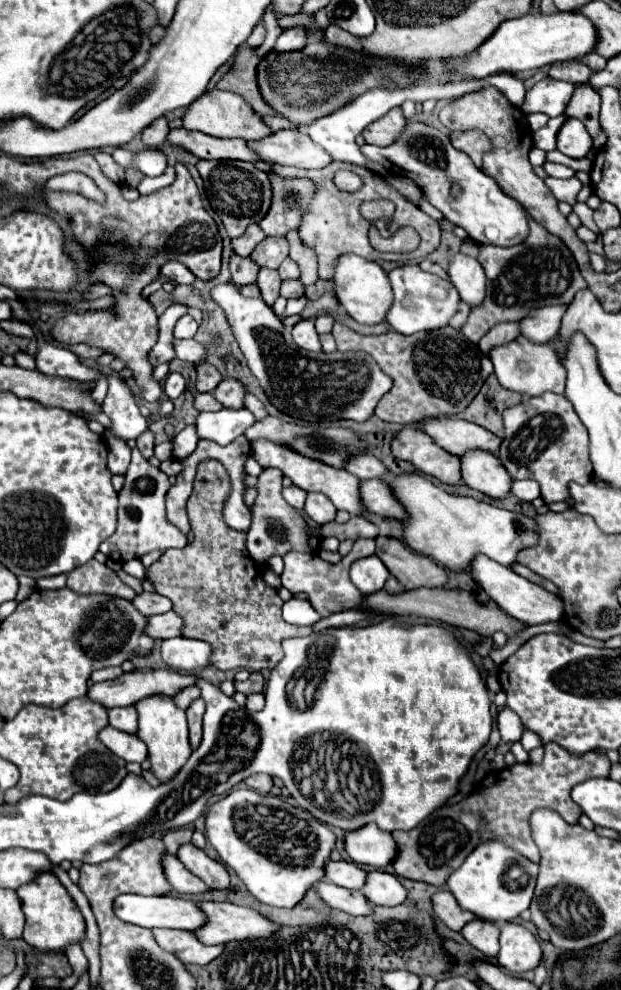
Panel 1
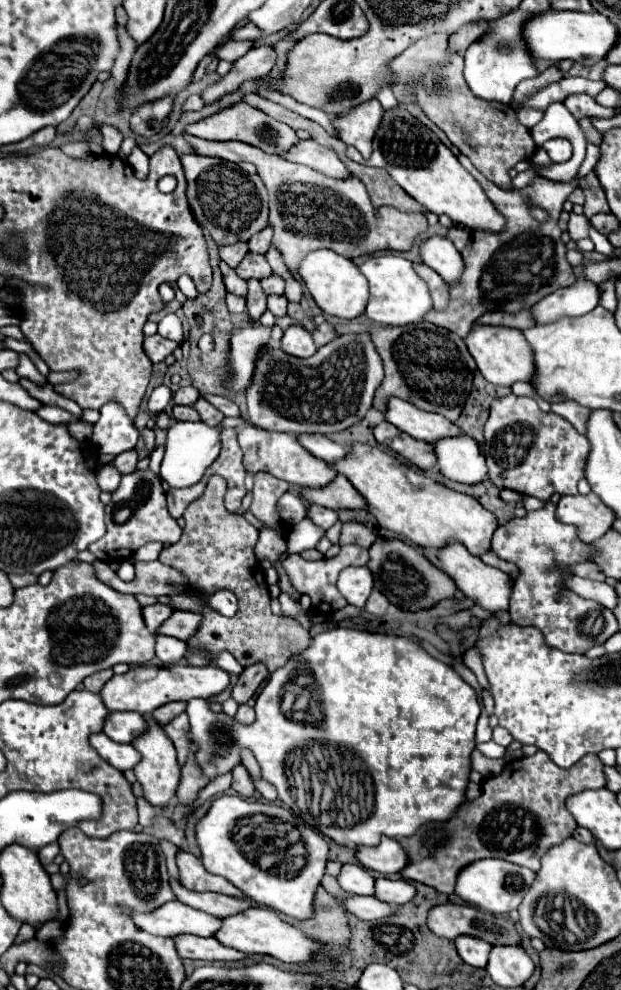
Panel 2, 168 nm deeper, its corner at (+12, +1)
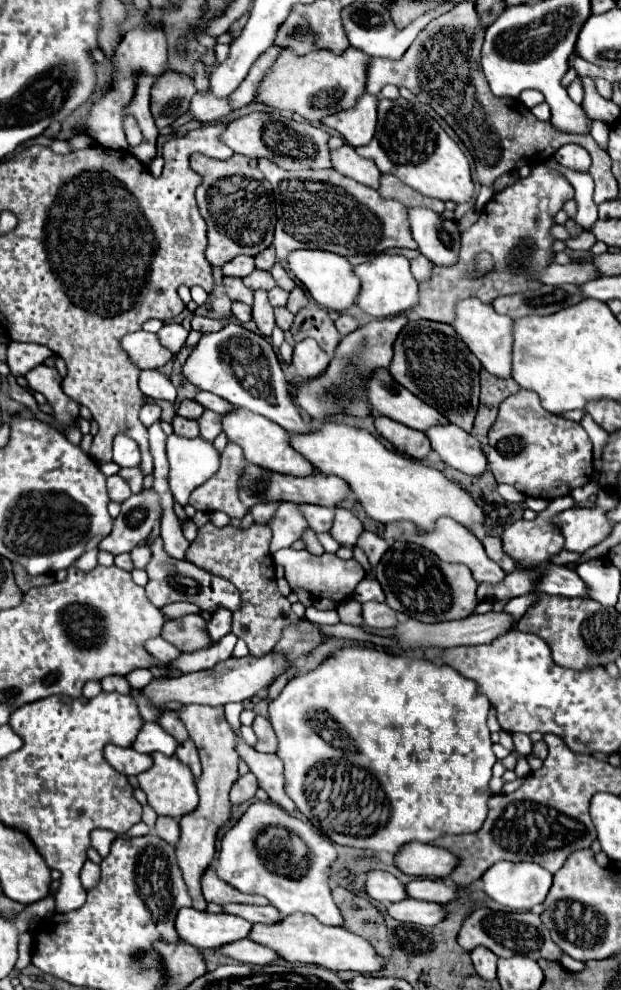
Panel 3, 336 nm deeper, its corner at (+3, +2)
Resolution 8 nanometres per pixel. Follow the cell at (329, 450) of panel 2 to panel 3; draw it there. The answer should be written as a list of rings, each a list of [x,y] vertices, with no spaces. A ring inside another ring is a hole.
[[[228,322],[222,330],[212,334],[202,334],[200,342],[194,346],[192,354],[188,356],[184,368],[184,378],[200,390],[212,392],[234,406],[248,408],[292,434],[312,432],[292,402],[290,384],[284,378],[280,362],[266,338],[246,330],[240,324]]]

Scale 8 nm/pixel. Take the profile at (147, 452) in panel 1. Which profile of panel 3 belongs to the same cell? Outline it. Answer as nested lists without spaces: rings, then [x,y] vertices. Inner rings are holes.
[[[130,468],[130,470],[120,470],[118,472],[122,478],[126,478],[126,482],[130,484],[130,488],[132,488],[132,492],[136,494],[136,492],[140,492],[142,490],[142,472],[138,470],[138,468]]]

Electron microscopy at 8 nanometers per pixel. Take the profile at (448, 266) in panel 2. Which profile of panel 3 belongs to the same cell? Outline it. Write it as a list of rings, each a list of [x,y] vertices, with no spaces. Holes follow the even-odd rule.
[[[406,206],[406,212],[412,238],[420,252],[438,266],[450,266],[460,250],[460,230],[456,222],[422,206]]]

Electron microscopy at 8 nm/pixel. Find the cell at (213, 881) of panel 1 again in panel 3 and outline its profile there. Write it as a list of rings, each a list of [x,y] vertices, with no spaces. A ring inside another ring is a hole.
[[[210,868],[204,876],[202,876],[202,892],[206,902],[214,902],[220,906],[226,904],[256,904],[256,906],[266,906],[270,904],[266,898],[262,896],[252,896],[252,894],[242,894],[238,890],[234,890],[232,886],[226,886],[226,882],[222,882],[216,874],[214,868]]]

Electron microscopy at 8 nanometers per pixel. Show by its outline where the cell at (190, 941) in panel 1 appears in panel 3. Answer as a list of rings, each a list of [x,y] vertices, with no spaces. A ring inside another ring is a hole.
[[[242,940],[242,942],[232,942],[230,946],[224,946],[222,948],[222,954],[238,960],[238,962],[246,962],[246,964],[272,964],[276,962],[280,956],[268,948],[268,946],[262,946],[262,944],[256,944],[252,940]]]

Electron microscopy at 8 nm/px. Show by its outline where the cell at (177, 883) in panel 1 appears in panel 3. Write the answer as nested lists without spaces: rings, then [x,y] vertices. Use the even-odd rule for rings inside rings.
[[[230,904],[224,906],[224,912],[230,912],[234,916],[242,916],[244,920],[252,924],[276,924],[282,922],[282,914],[274,906],[248,906],[248,904]]]

